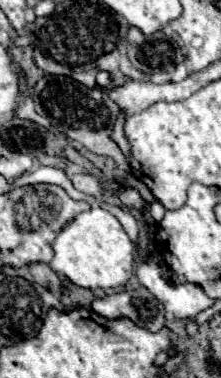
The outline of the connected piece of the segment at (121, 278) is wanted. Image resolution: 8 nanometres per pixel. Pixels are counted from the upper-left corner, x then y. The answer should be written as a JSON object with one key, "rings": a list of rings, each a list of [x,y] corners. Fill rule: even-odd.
{"rings":[[[99,206],[81,212],[73,222],[69,222],[57,234],[51,248],[55,256],[49,266],[59,276],[69,278],[75,286],[81,288],[89,288],[89,290],[97,290],[97,288],[115,290],[119,286],[123,288],[133,274],[133,244],[127,232],[123,230],[123,226],[119,224],[119,220],[111,212]]]}

